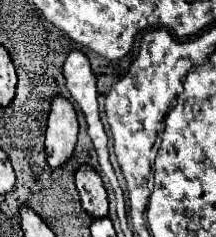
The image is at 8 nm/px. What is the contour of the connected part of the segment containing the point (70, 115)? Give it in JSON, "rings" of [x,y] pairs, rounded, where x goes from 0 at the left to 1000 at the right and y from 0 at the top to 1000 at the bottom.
{"rings":[[[255,409],[236,426],[218,553],[208,553],[208,654],[218,688],[264,713],[282,705],[347,629],[356,603],[356,477],[301,409]]]}

